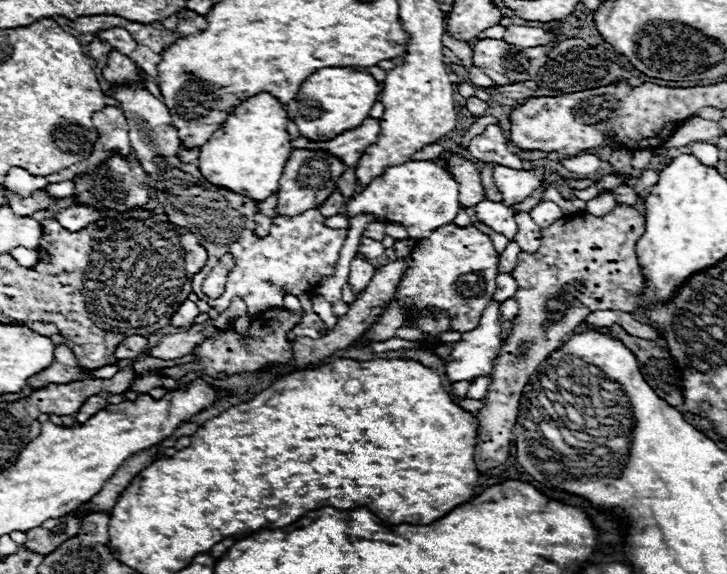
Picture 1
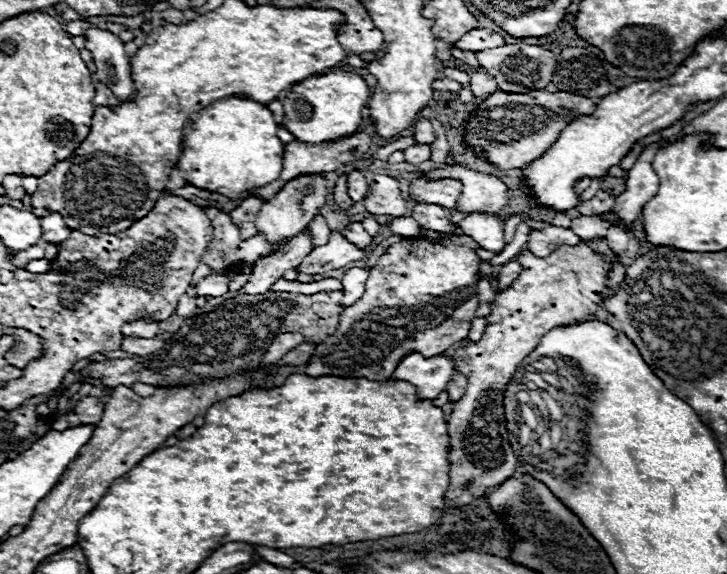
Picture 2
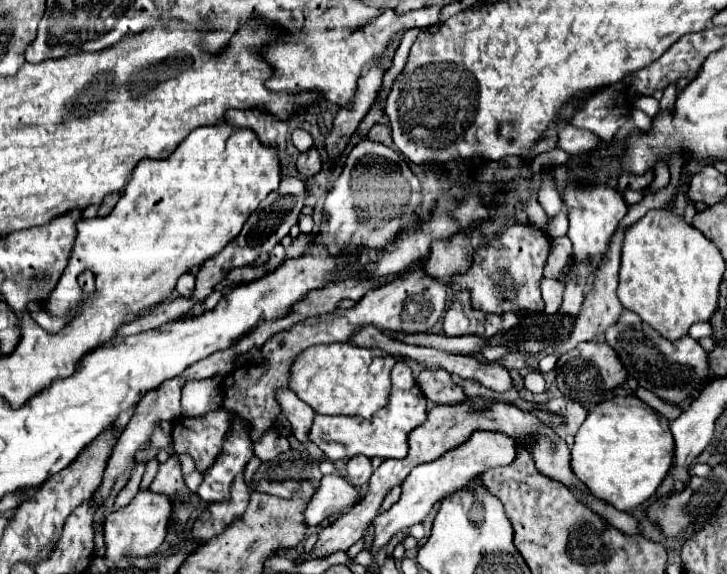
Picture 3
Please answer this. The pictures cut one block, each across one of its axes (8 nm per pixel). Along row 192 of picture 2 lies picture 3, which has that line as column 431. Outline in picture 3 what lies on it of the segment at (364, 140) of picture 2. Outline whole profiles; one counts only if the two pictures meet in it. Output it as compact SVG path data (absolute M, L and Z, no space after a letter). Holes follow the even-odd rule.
M460 230L448 240L432 242L430 260L426 262L424 270L430 276L450 284L452 274L462 274L464 270L468 270L468 266L472 264L472 254L474 254L474 248L470 244L468 234Z

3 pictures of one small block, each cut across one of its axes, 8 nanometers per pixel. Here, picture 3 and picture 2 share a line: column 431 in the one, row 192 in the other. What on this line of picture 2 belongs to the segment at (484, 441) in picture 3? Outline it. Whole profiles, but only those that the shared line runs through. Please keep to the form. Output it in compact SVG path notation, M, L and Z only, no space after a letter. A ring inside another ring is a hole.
M446 168L446 170L430 170L424 172L428 178L458 178L462 180L462 196L458 200L458 210L462 212L498 212L508 204L510 188L496 176L464 170L464 168Z

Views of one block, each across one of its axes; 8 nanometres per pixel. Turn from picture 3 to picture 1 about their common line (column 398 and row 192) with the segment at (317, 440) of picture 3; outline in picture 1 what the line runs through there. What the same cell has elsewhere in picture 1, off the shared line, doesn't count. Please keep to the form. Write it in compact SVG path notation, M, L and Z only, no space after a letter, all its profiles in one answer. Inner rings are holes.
M444 152L440 158L440 162L414 160L386 168L380 178L374 178L364 192L360 192L352 202L348 202L348 218L360 212L370 212L380 222L390 220L402 224L414 240L428 238L430 232L434 232L436 228L450 224L460 210L458 184L444 170L450 152Z

